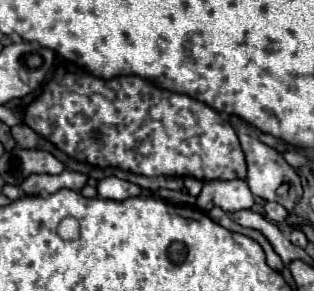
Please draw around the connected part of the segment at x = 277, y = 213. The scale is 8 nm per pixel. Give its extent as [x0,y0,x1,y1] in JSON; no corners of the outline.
[264,203,288,223]

